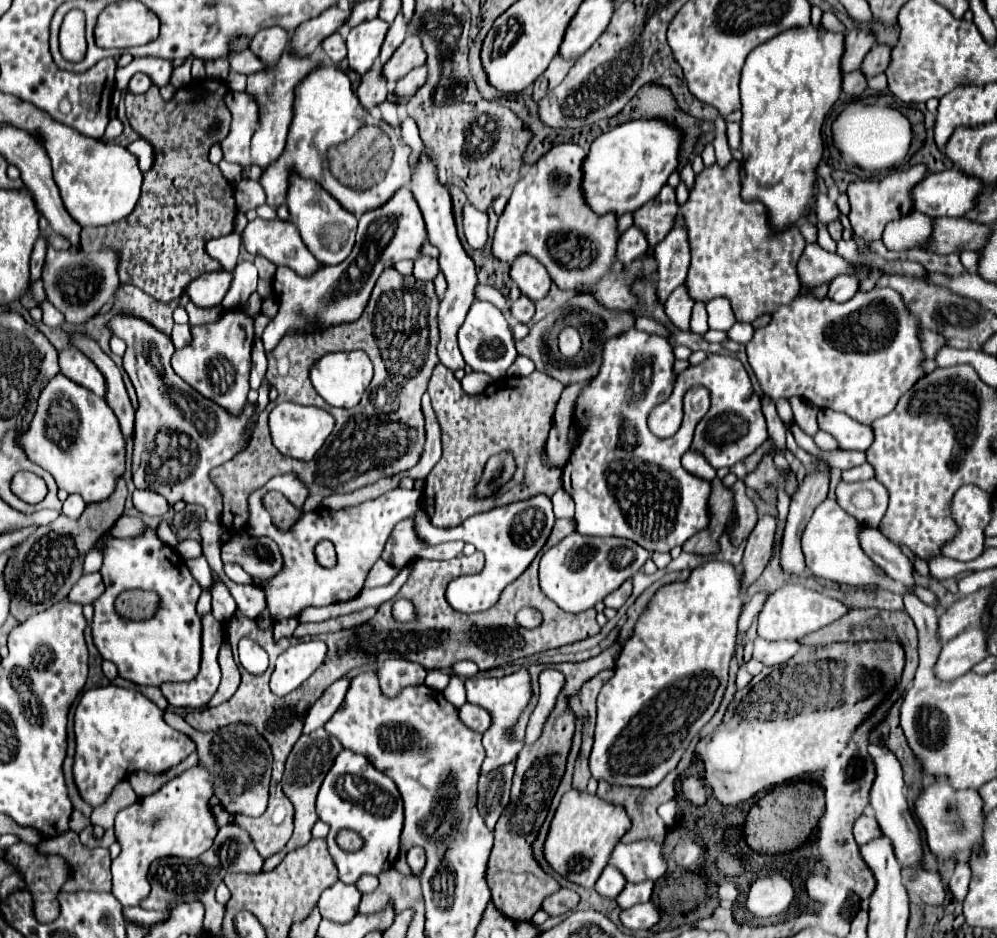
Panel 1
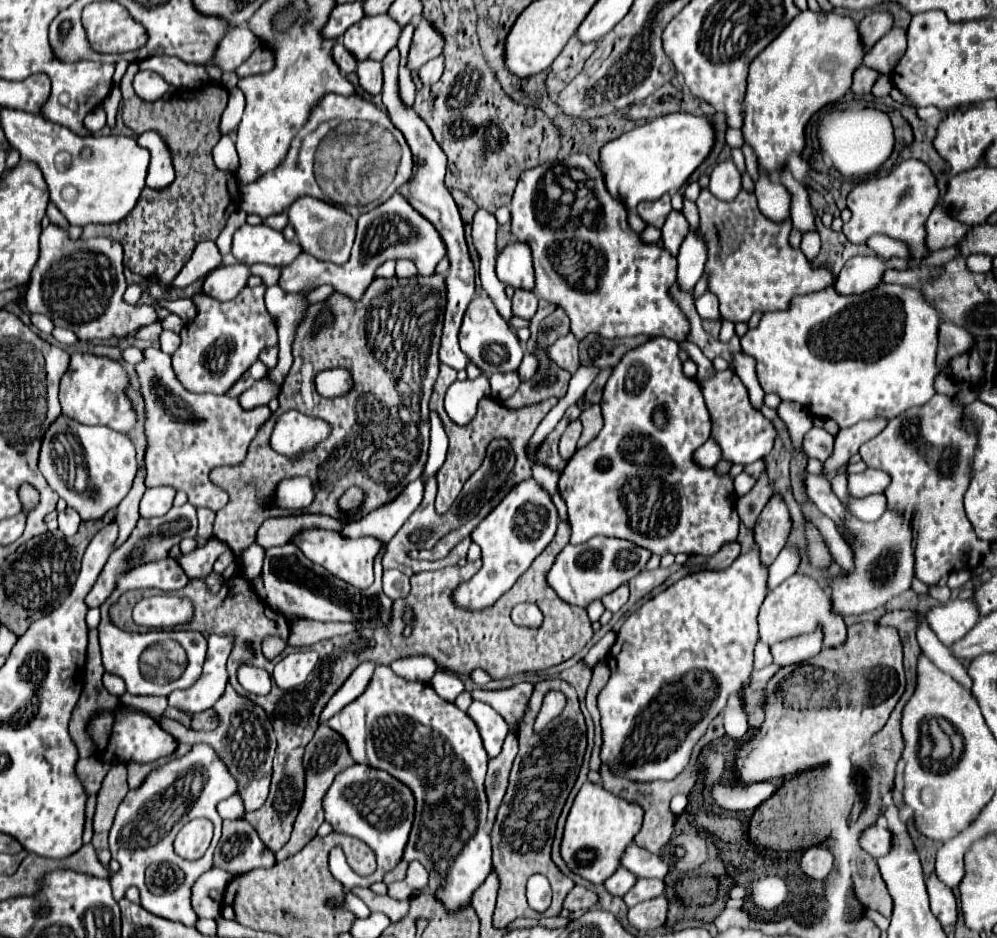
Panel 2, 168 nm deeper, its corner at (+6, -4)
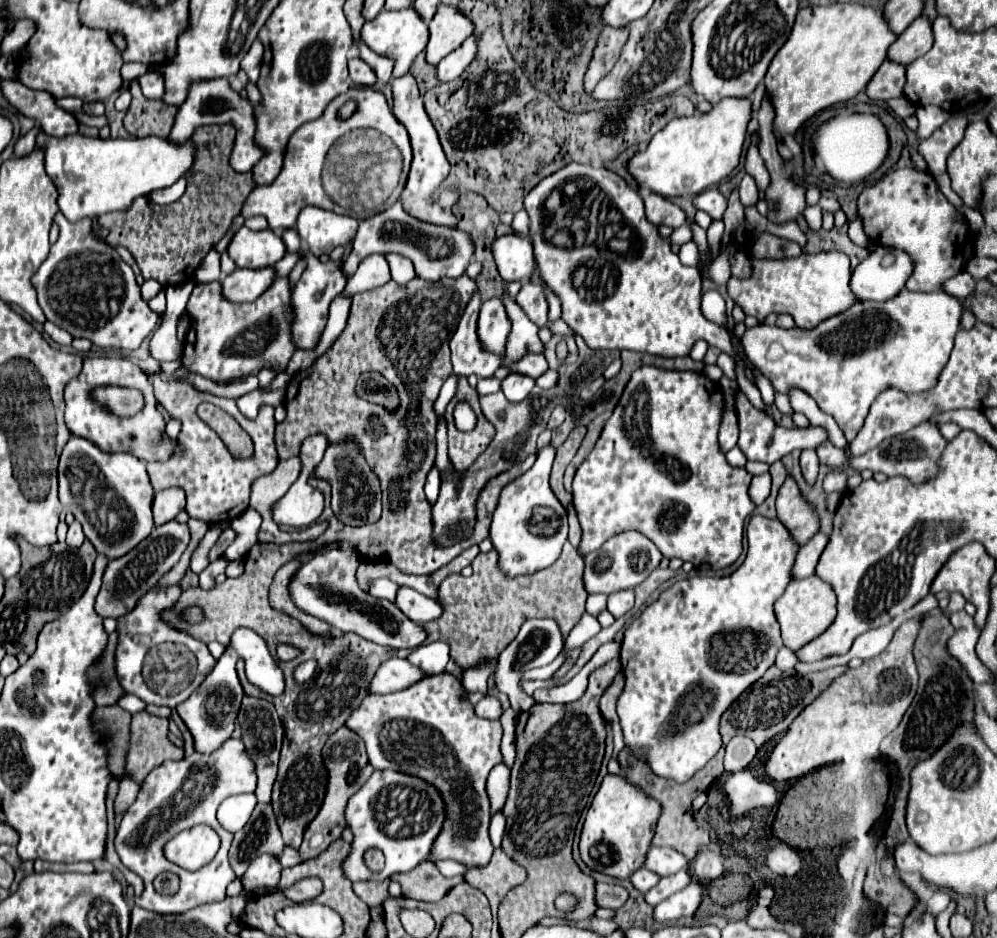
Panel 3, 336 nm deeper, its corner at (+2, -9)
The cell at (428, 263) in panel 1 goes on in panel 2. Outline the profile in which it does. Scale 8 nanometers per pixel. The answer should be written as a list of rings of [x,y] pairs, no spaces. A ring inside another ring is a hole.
[[[397,259],[397,265],[395,265],[395,277],[413,277],[413,275],[417,275],[417,269],[415,269],[413,261]]]

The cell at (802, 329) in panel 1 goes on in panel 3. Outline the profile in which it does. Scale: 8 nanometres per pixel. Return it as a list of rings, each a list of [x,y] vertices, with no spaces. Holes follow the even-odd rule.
[[[911,290],[899,292],[895,298],[887,302],[855,302],[847,312],[835,314],[835,318],[823,320],[813,330],[803,328],[779,328],[759,324],[755,328],[745,330],[741,344],[749,362],[773,384],[775,392],[787,394],[795,388],[807,392],[817,406],[831,414],[835,422],[845,432],[845,438],[851,442],[861,430],[865,416],[869,414],[871,404],[881,394],[881,390],[897,388],[905,394],[921,394],[933,390],[941,370],[945,368],[953,338],[959,330],[961,320],[961,302],[945,292],[931,294],[915,294]]]

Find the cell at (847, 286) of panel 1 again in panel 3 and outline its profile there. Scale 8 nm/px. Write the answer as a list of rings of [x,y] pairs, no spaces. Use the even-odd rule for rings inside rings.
[[[879,246],[851,274],[851,290],[857,300],[885,302],[903,290],[913,270],[903,250]]]

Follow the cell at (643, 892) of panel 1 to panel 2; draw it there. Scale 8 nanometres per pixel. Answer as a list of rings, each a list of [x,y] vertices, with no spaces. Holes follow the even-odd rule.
[[[639,879],[635,883],[635,887],[623,899],[625,899],[627,907],[633,907],[641,901],[659,897],[663,891],[665,891],[665,881],[663,879]]]

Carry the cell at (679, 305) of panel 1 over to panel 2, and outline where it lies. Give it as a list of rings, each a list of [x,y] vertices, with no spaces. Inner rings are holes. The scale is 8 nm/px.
[[[685,199],[683,215],[689,223],[689,233],[685,241],[681,243],[681,249],[677,253],[679,261],[679,287],[683,291],[689,291],[695,287],[695,283],[701,279],[705,271],[705,261],[707,261],[707,245],[699,233],[699,211],[697,205]]]

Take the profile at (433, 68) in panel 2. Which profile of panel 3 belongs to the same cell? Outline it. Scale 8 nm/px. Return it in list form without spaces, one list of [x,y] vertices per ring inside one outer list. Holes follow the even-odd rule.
[[[469,36],[465,40],[465,44],[461,44],[457,50],[453,50],[451,54],[447,54],[437,66],[437,80],[439,82],[451,82],[453,78],[457,78],[459,74],[463,74],[463,70],[471,64],[471,60],[475,58],[475,36]]]

